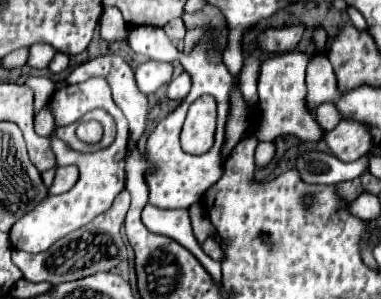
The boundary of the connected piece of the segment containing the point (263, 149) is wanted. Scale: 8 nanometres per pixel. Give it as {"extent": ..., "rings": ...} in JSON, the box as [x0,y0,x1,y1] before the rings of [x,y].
{"extent":[255,143,275,169],"rings":[[[259,143],[255,149],[255,169],[265,169],[275,161],[275,143]]]}

